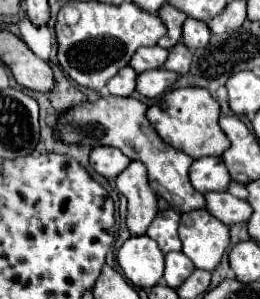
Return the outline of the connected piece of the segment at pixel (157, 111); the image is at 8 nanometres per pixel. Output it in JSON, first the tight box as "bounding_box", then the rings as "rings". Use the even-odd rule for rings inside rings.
{"bounding_box":[148,87,230,159],"rings":[[[202,87],[172,89],[156,105],[148,107],[148,119],[158,131],[158,135],[174,149],[188,153],[192,159],[200,159],[208,155],[220,157],[230,147],[228,137],[218,125],[218,117],[220,117],[218,101]]]}

